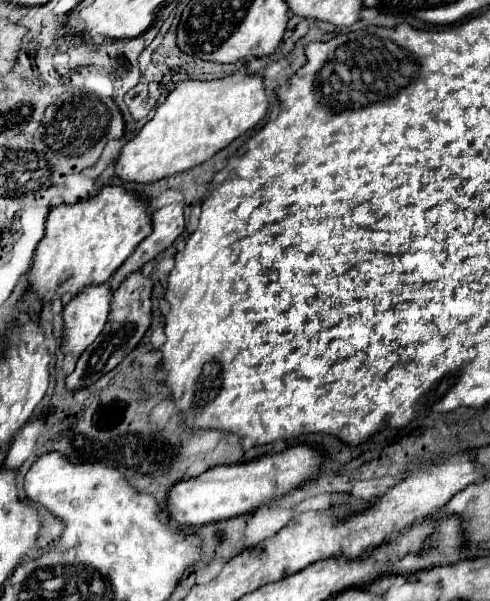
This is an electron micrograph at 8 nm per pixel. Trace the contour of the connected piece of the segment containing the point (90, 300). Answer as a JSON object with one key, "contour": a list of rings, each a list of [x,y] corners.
{"contour":[[[89,284],[65,304],[65,354],[81,354],[99,336],[111,312],[111,298],[113,290],[109,284]]]}

